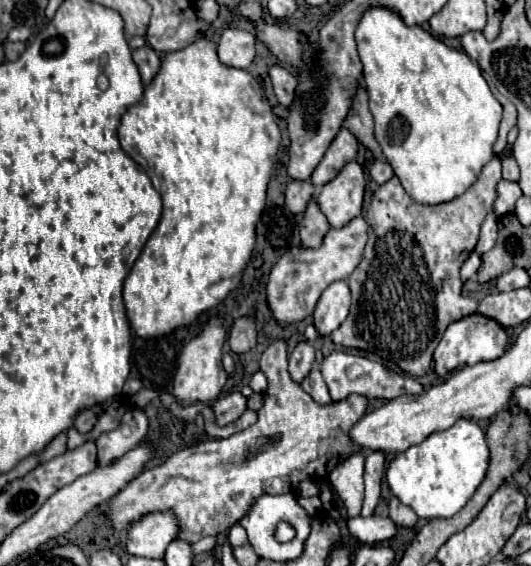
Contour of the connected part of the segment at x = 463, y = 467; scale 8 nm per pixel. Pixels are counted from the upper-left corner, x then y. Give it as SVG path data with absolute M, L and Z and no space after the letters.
M459 419L447 431L431 433L423 443L413 445L407 451L395 455L395 459L391 461L391 465L387 469L387 483L389 483L391 491L399 497L399 501L403 505L409 505L419 517L423 517L423 519L453 517L473 497L475 489L481 485L481 481L487 473L487 467L489 467L489 449L487 449L483 429L471 419Z

